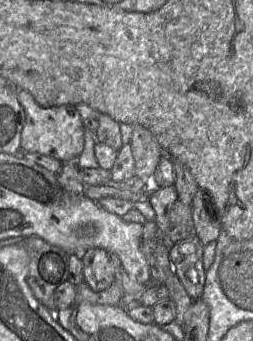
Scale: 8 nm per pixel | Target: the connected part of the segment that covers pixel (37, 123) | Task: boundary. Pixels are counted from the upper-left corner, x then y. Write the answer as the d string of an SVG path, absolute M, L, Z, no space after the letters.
M17 89L17 97L25 113L21 152L37 152L63 163L79 158L84 148L84 125L75 105L43 107L25 89Z

